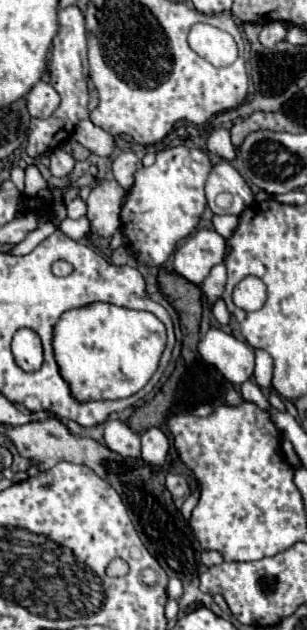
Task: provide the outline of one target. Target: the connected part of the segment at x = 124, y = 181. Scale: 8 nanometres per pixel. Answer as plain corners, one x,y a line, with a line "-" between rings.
122,152
114,162
112,162
112,174
116,182
128,190
132,186
132,174
142,166
140,158
134,152

